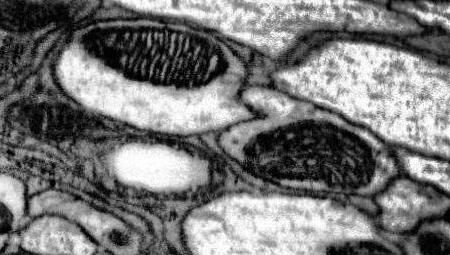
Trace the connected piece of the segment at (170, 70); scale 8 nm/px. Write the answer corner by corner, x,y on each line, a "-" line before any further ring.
149,17
109,19
93,21
79,29
73,29
63,49
57,53
57,59
53,61
53,77
61,93
81,105
83,111
125,123
147,133
177,137
201,135
209,131
219,133
229,125
255,117
251,109
237,101
237,93
241,91
247,77
245,63
213,33
175,21
161,21

